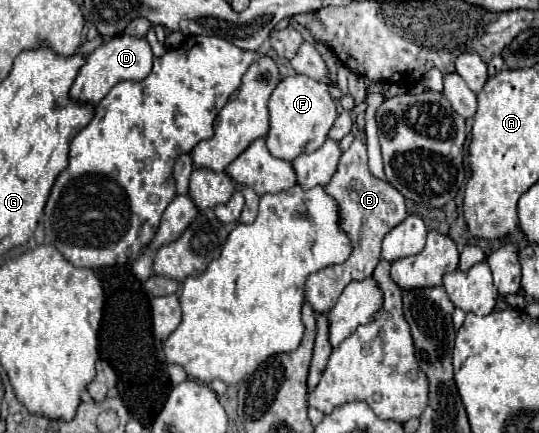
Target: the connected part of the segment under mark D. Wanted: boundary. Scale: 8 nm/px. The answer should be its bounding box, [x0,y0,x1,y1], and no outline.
[70,35,154,103]

